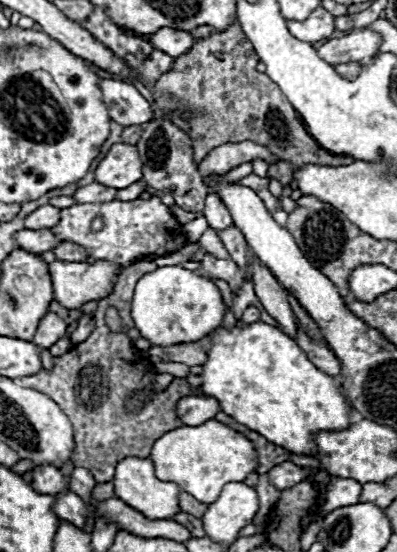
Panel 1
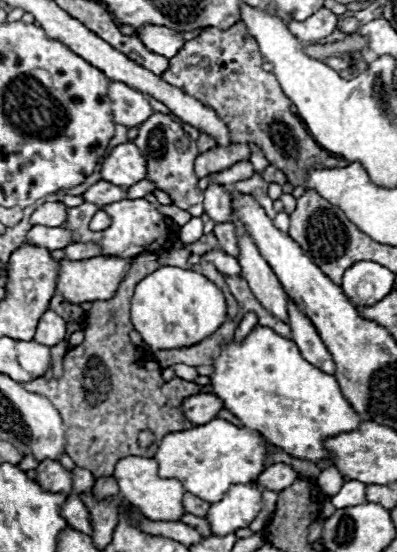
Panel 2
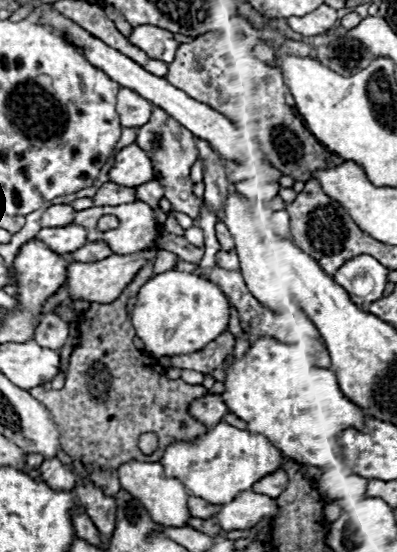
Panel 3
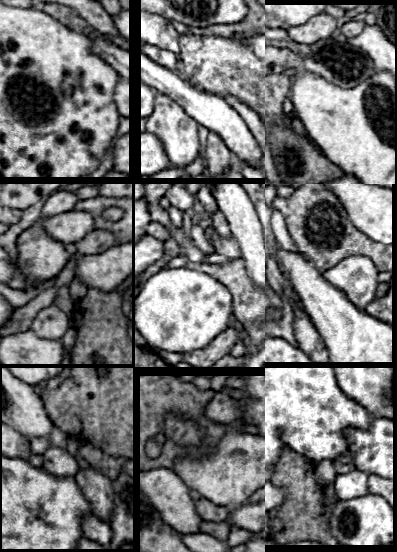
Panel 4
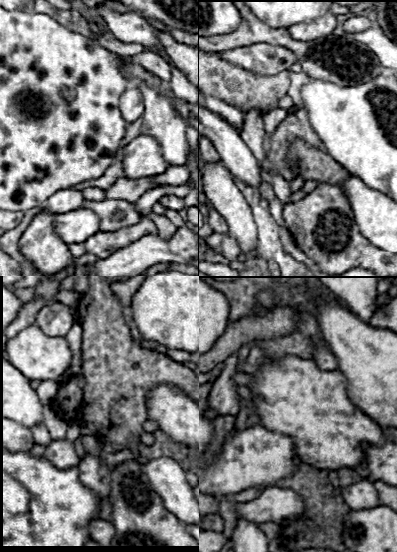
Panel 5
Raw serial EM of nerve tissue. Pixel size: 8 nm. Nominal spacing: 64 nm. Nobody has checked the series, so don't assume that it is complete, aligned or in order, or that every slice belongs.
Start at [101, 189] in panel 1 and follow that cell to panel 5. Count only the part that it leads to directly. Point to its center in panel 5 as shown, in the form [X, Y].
[130, 190]

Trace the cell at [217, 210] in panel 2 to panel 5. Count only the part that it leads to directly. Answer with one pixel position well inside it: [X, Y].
[208, 153]

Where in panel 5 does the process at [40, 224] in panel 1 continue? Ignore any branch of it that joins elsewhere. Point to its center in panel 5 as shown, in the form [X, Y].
[64, 201]

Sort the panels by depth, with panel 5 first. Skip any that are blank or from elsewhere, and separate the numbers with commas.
5, 4, 3, 2, 1

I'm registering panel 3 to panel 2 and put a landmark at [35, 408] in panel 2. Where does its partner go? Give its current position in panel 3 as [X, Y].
[36, 412]

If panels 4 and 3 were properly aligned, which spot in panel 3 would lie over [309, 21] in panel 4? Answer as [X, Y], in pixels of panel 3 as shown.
[310, 13]

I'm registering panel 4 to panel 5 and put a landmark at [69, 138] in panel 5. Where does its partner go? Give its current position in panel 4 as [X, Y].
[66, 132]

